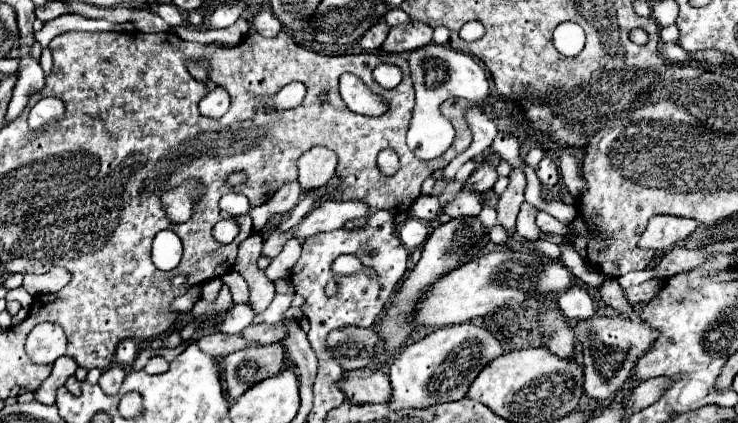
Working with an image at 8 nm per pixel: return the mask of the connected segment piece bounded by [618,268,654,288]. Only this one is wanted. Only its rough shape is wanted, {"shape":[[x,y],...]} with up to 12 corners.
{"shape":[[652,268],[618,278],[622,288],[642,284],[654,276]]}

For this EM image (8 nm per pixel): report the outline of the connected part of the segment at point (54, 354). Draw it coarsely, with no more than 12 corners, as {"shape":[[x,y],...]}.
{"shape":[[52,322],[38,324],[26,354],[52,364],[66,354],[66,334]]}

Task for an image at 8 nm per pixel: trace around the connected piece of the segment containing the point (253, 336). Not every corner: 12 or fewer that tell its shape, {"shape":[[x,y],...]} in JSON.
{"shape":[[286,320],[248,326],[242,336],[258,344],[282,342]]}

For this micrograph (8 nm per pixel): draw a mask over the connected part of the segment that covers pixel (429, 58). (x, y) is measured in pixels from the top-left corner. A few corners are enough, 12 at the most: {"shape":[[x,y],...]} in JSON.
{"shape":[[428,44],[408,54],[416,106],[408,148],[442,156],[448,98],[484,102],[488,78],[468,54]]}

